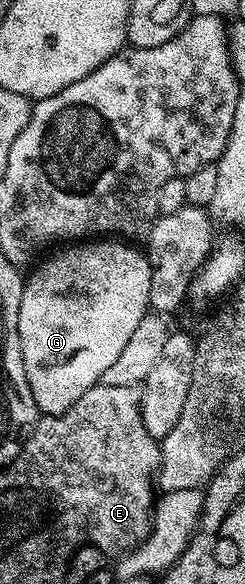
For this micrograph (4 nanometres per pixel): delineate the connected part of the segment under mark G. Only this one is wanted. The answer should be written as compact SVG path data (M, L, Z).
M84 240L79 244L68 244L57 254L52 254L32 275L27 275L24 283L24 291L20 297L20 307L18 308L18 340L22 348L22 360L26 368L26 380L30 384L30 392L34 396L34 404L41 415L45 414L64 414L66 408L74 408L90 388L94 388L100 382L102 372L114 364L115 358L126 348L130 341L130 335L134 328L144 319L144 315L149 313L150 307L150 276L152 275L152 266L148 262L148 255L143 249L135 250L135 245L129 244L124 240Z

